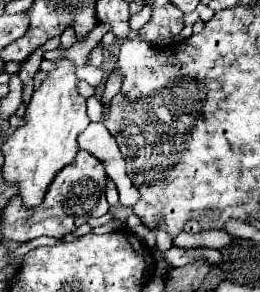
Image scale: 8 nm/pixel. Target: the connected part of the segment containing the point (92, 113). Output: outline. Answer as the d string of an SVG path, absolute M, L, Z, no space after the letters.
M91 96L87 98L87 114L92 122L98 122L102 120L103 107L101 99Z

